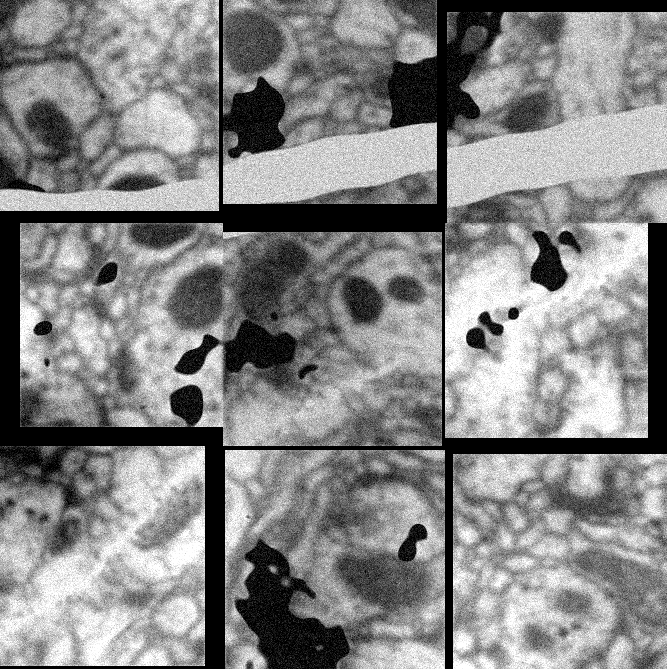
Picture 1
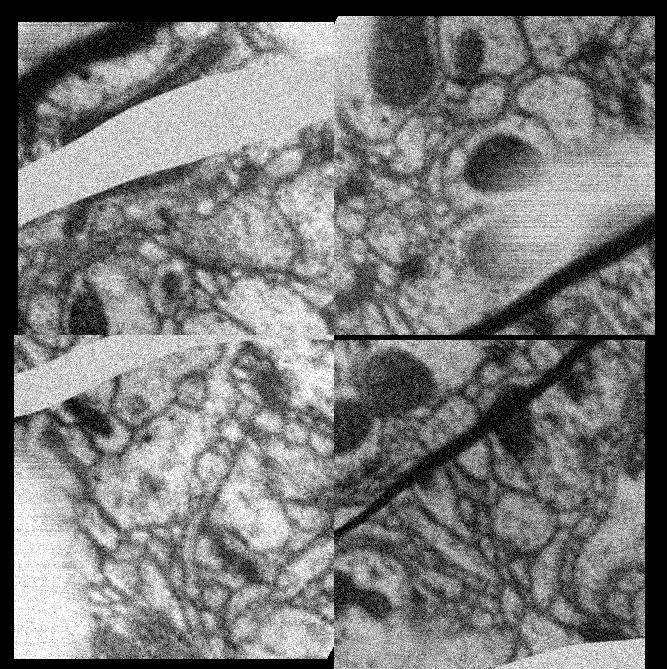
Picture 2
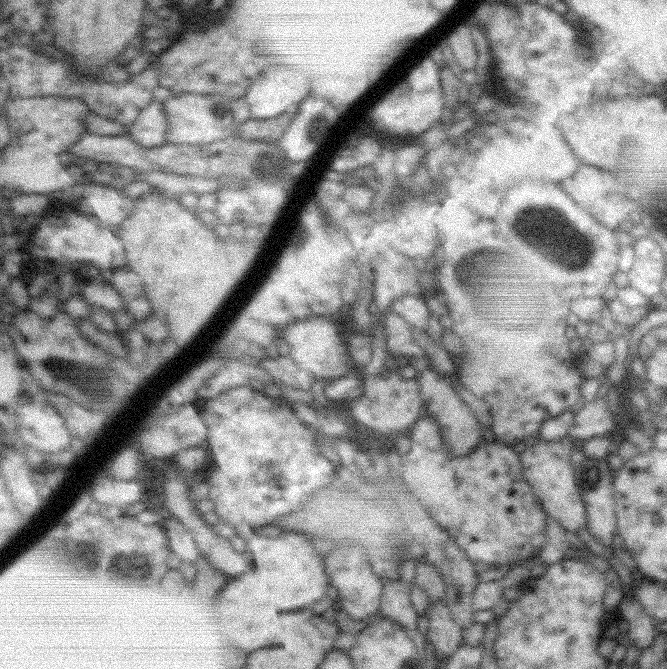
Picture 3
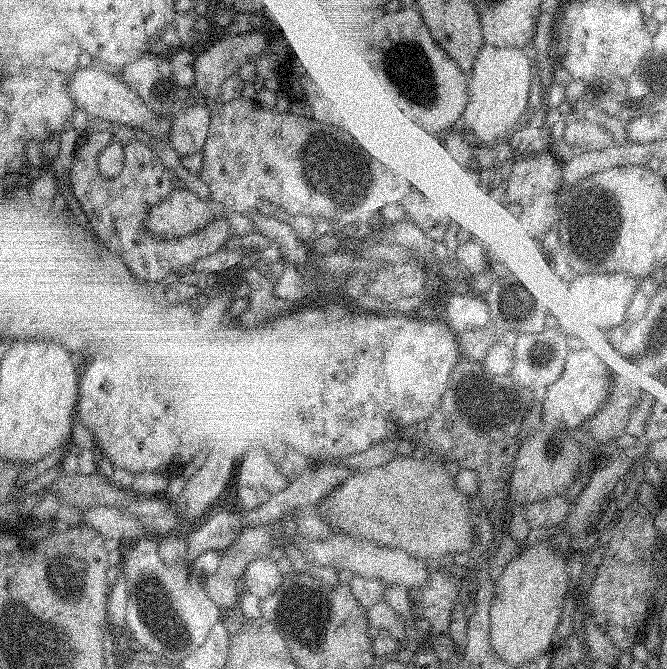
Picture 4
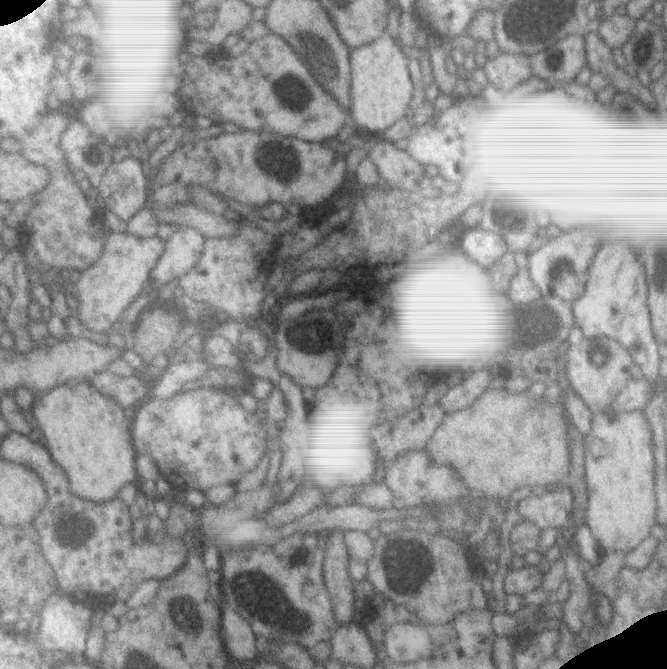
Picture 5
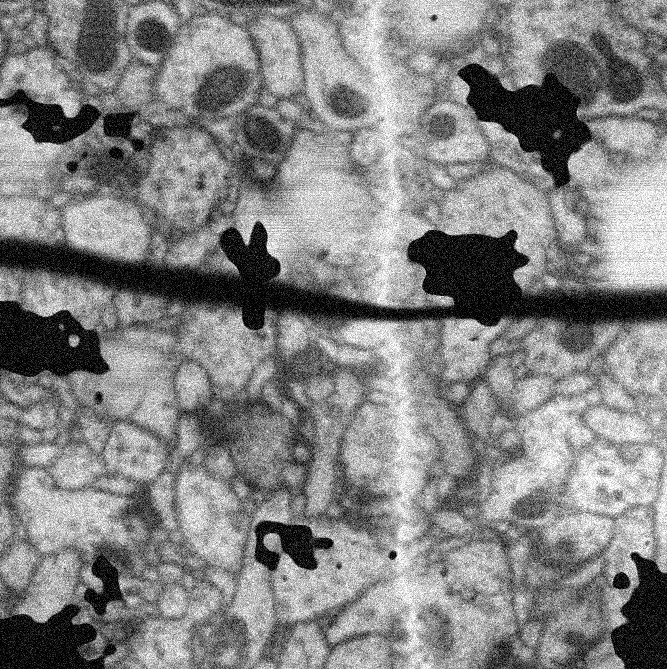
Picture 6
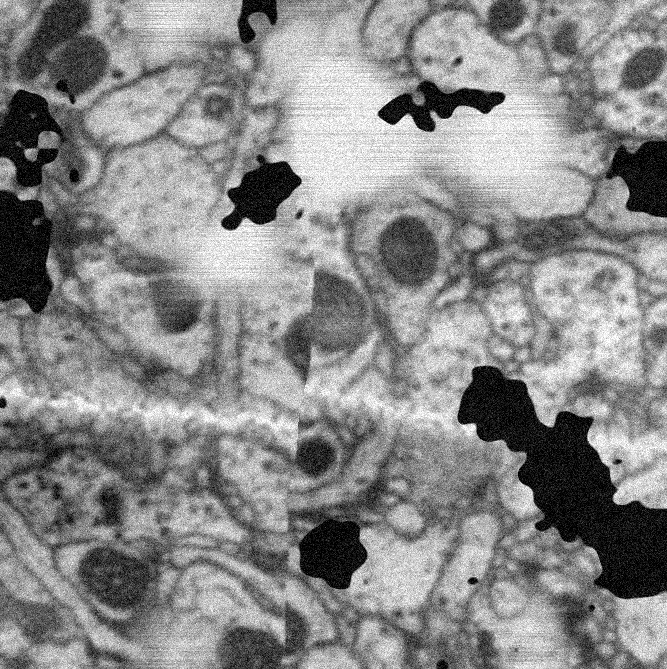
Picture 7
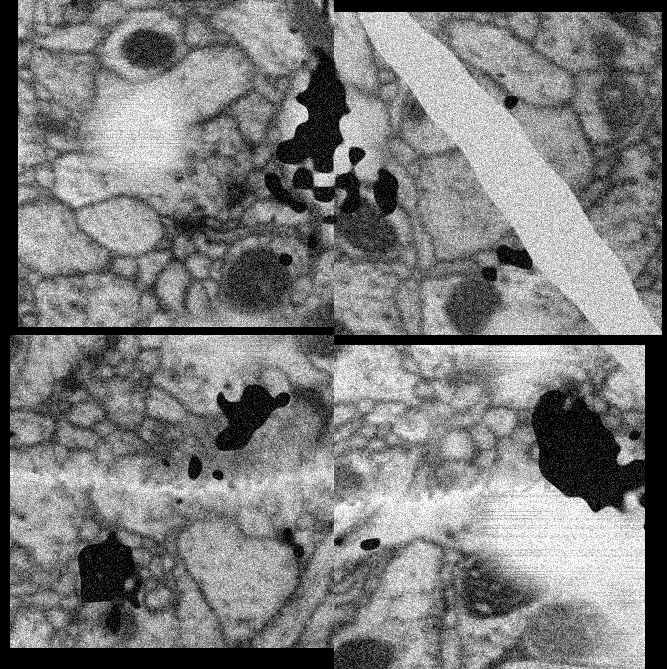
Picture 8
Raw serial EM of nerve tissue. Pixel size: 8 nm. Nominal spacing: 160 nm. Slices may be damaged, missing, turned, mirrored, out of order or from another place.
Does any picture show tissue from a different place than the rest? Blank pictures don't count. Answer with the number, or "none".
none

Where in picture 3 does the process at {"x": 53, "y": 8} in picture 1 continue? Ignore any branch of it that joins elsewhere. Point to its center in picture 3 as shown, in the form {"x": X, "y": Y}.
{"x": 654, "y": 55}

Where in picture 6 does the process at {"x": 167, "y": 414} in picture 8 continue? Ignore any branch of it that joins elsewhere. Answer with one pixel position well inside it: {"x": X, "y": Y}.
{"x": 188, "y": 381}

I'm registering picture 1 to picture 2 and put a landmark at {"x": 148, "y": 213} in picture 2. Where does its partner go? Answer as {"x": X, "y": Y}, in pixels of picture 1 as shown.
{"x": 230, "y": 617}

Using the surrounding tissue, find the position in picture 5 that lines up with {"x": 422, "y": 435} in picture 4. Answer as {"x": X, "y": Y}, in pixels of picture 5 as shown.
{"x": 472, "y": 375}

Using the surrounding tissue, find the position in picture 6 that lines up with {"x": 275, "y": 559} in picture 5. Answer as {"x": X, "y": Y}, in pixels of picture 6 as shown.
{"x": 524, "y": 463}

